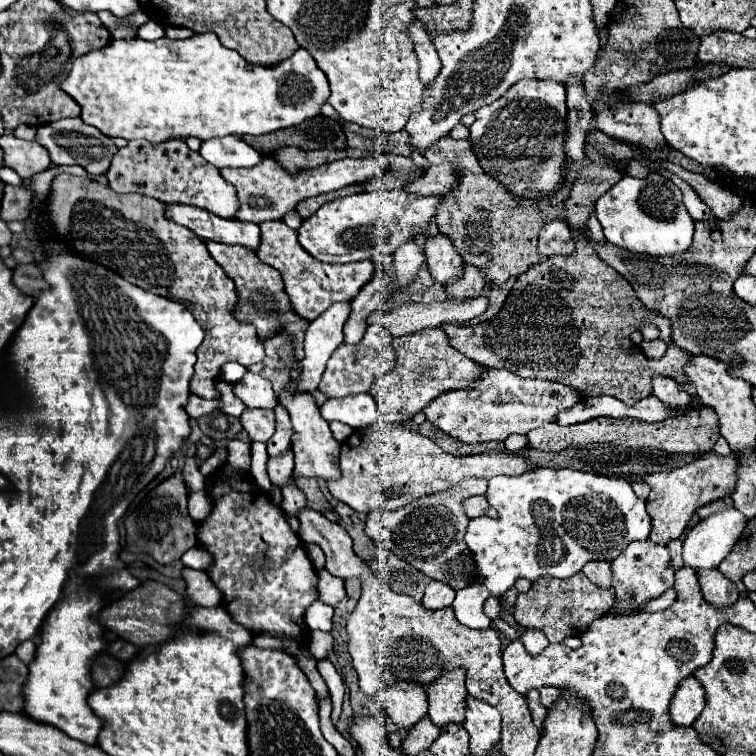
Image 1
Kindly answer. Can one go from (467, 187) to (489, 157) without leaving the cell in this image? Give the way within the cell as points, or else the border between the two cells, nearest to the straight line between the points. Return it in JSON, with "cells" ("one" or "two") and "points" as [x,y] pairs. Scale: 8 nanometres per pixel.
{"cells":"two","points":[[469,140],[479,165],[487,175],[499,181],[514,198],[519,198],[521,201],[528,201],[529,199],[539,200]]}

